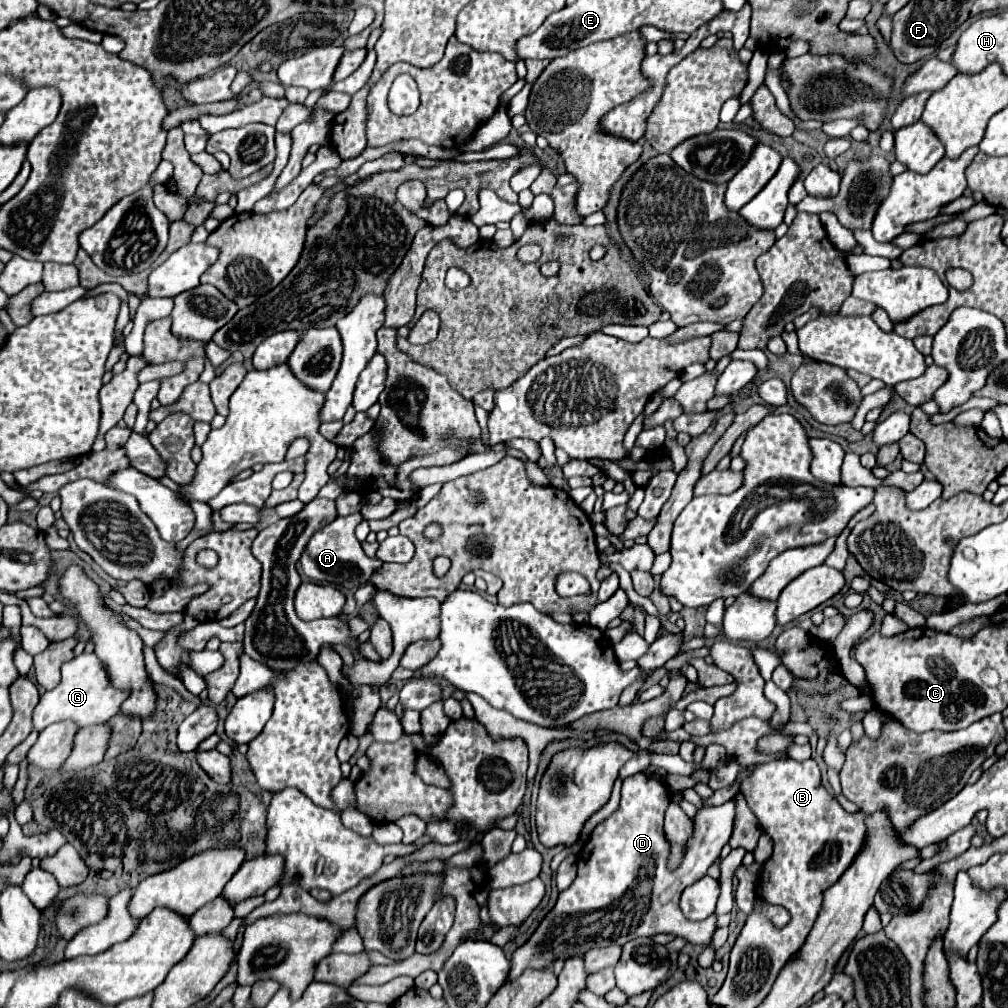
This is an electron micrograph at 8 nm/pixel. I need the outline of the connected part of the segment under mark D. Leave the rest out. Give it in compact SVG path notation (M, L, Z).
M633 774L623 780L621 788L621 804L619 808L605 818L591 834L589 842L583 846L583 852L577 856L577 878L575 882L559 894L559 900L555 908L545 916L545 920L539 924L535 934L513 952L511 960L511 972L509 980L515 980L525 968L549 968L557 958L571 958L581 956L593 948L605 946L605 944L627 944L629 940L635 940L639 936L655 936L659 932L675 934L687 938L691 944L703 944L707 946L715 934L715 922L717 916L711 916L703 922L691 922L681 914L679 898L681 892L697 882L701 876L707 874L707 868L719 858L721 848L729 842L733 834L733 822L735 822L735 798L721 804L721 806L707 806L697 814L693 838L687 844L683 864L677 872L669 872L665 868L665 860L669 856L669 846L665 846L665 834L663 834L663 816L669 806L671 792L663 780Z

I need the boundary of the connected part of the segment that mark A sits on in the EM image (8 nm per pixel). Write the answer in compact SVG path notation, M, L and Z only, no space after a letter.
M359 512L349 516L337 516L333 522L329 522L325 528L317 530L313 538L307 544L305 554L301 556L301 568L303 572L321 582L333 582L335 586L343 586L347 590L357 590L359 586L365 586L371 578L371 574L381 567L379 559L369 558L359 540L355 538L355 526L363 522L363 516Z

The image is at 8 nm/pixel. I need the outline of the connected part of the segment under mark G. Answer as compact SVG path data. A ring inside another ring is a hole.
M83 652L63 664L61 682L53 690L47 690L41 696L41 700L33 712L33 726L37 732L41 732L49 724L63 722L63 720L73 720L75 724L79 724L79 728L103 724L109 718L113 718L115 714L119 714L121 704L125 702L127 696L129 696L129 690L121 690L111 684L109 674L107 674L105 666L99 662L99 658L95 654Z

